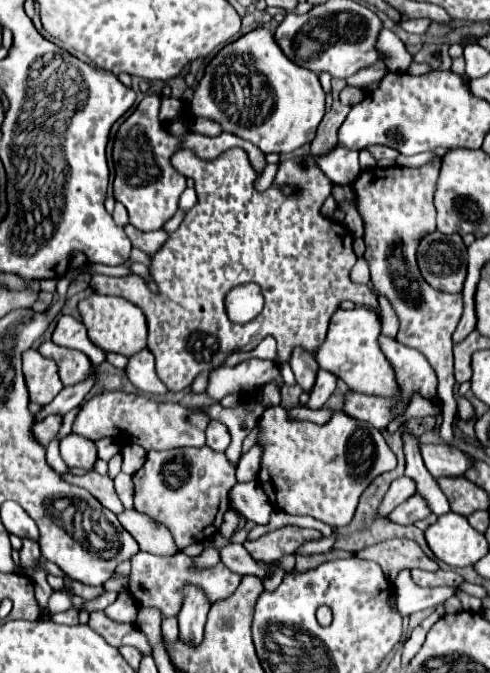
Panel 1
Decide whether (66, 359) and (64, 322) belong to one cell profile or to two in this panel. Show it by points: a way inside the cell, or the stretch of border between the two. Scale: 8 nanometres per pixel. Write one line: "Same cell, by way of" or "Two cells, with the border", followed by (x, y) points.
Two cells, with the border (52, 340), (57, 346), (80, 350), (91, 359), (94, 367)

